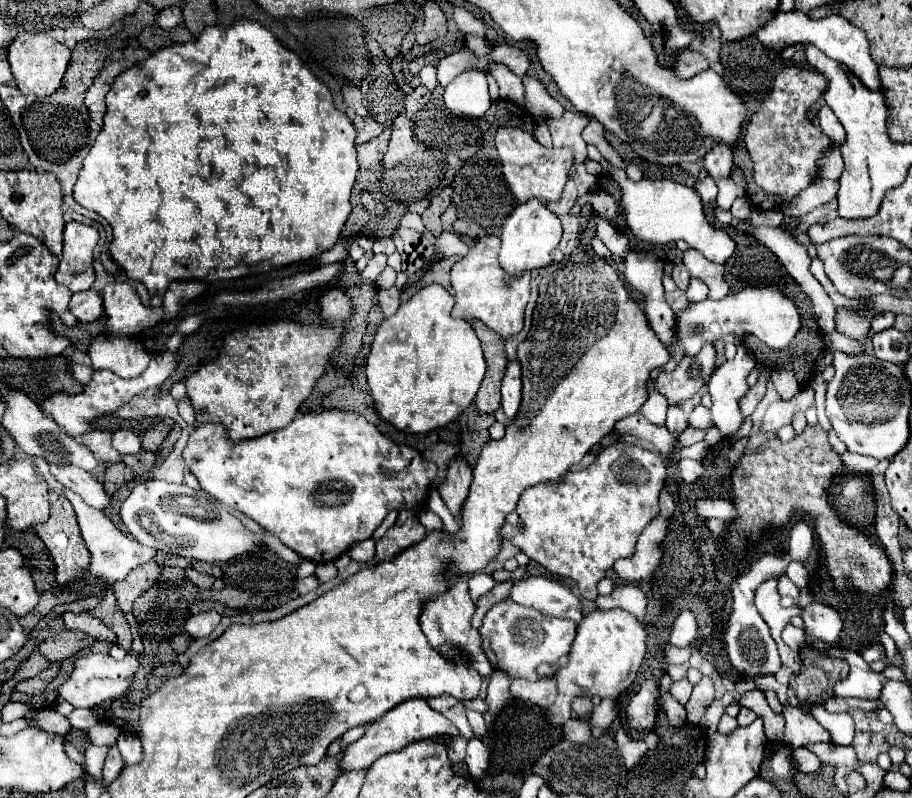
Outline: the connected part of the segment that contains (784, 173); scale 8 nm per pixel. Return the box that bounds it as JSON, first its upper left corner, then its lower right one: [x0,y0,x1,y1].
[745,66,831,204]

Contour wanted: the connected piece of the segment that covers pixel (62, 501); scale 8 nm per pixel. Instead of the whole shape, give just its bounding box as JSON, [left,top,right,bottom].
[35,496,91,584]

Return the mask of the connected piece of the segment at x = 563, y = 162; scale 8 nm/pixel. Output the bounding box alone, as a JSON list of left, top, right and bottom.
[495,128,573,206]

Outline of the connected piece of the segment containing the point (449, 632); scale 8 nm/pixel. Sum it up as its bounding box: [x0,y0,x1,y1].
[419,576,481,656]

